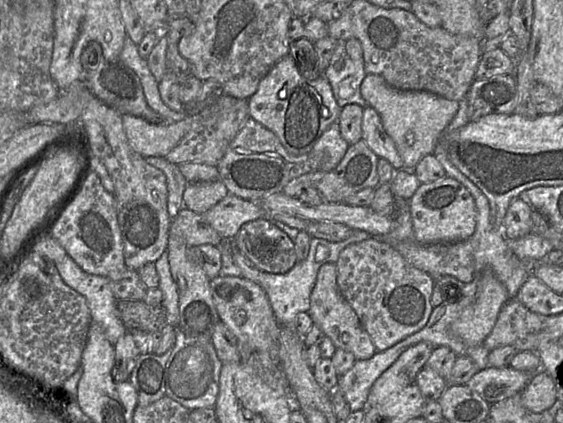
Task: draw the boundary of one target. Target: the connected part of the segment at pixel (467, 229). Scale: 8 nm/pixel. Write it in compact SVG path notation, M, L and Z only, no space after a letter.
M446 177L421 183L410 201L415 239L420 244L452 243L468 240L476 229L475 201L468 189L459 181Z

